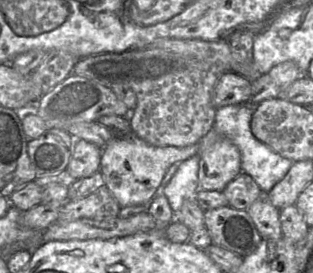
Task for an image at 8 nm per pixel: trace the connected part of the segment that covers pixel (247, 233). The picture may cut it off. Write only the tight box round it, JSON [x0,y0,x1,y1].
[204,206,260,257]

